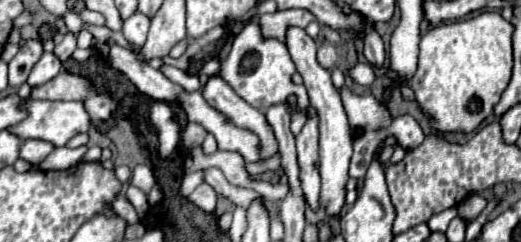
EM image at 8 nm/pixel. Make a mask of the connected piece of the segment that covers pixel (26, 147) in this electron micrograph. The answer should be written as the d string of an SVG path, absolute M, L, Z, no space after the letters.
M24 140L20 148L20 156L32 164L38 164L42 158L46 158L54 150L54 144L46 140Z

